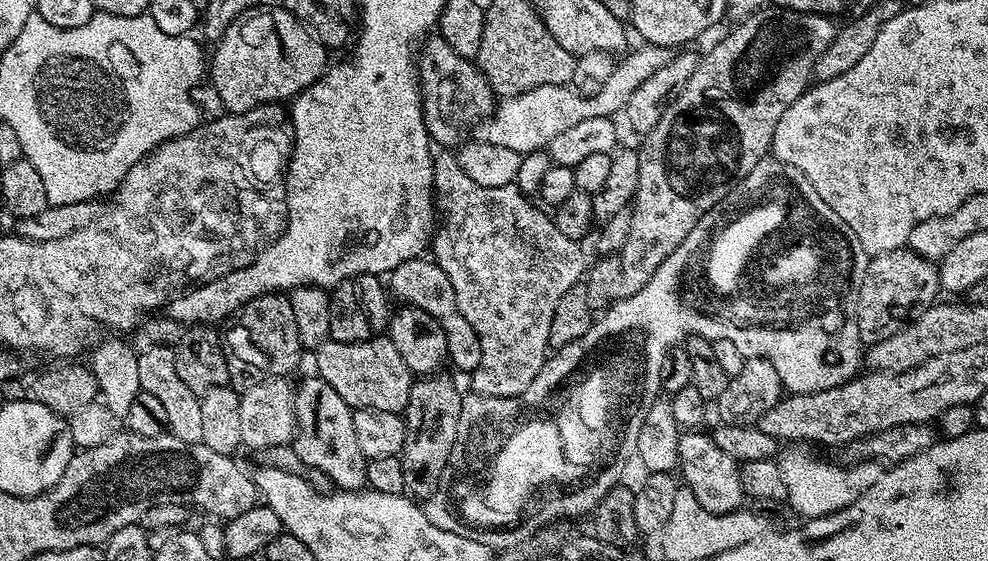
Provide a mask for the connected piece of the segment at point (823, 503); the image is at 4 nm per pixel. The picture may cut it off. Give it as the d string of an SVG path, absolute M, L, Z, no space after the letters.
M788 446L788 456L780 452L784 457L784 464L788 464L788 468L784 468L782 472L782 482L786 482L786 490L788 498L787 507L790 506L800 515L800 518L815 518L817 516L829 516L838 510L842 510L846 506L850 506L850 502L854 502L862 493L870 486L874 486L874 482L880 477L882 468L876 462L856 462L852 468L839 468L836 464L831 464L828 460L815 460L808 452L799 452L799 447Z

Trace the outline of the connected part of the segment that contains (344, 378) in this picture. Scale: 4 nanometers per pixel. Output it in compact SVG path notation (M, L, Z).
M387 334L370 338L366 342L350 342L343 344L328 339L325 344L315 349L315 371L323 380L330 382L334 390L342 397L342 402L349 404L353 410L369 408L370 410L386 410L403 413L408 405L414 374L402 362L402 354L390 342Z

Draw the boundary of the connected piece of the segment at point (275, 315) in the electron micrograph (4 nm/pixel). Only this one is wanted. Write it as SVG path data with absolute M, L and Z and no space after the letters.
M279 292L262 294L229 316L222 324L222 343L228 363L228 384L242 393L258 382L275 376L287 377L300 364L302 345L294 322L294 306Z

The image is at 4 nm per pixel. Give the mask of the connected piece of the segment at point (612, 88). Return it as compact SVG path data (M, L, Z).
M641 43L639 47L633 47L623 57L625 60L613 67L606 86L602 86L602 90L598 90L598 94L593 96L581 96L571 86L538 86L522 94L503 97L493 108L492 115L475 125L475 139L490 142L494 146L506 146L521 154L538 152L547 149L556 135L562 134L562 130L567 130L577 122L586 122L586 118L595 116L615 117L615 112L617 115L623 109L630 94L634 94L634 90L638 90L638 86L642 86L642 82L646 82L646 78L650 78L654 70L666 66L668 59L674 55L673 49L654 44Z

